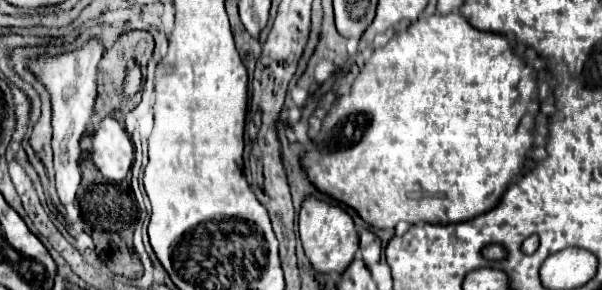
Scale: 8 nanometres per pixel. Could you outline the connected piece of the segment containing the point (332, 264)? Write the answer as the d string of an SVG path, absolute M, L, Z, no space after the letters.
M308 198L300 210L300 240L302 248L312 264L312 268L320 274L344 274L354 262L358 252L358 232L352 218L336 204L318 202Z

